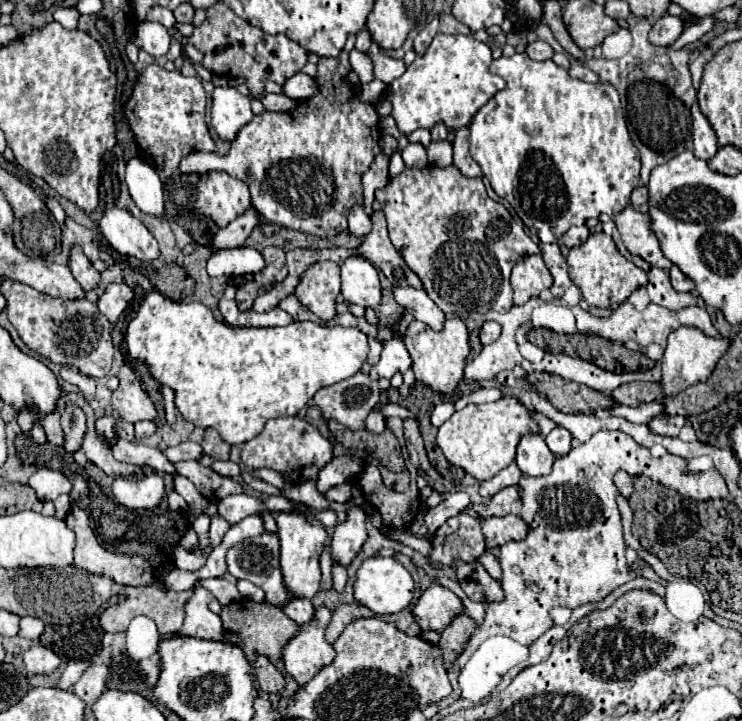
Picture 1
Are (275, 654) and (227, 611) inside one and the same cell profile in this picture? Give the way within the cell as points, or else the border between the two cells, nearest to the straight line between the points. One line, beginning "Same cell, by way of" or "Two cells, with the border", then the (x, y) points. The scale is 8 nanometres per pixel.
Same cell, by way of (263, 629)

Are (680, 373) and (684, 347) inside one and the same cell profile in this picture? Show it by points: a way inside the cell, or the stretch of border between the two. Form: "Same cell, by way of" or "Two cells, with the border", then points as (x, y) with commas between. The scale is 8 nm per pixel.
Same cell, by way of (684, 372)

